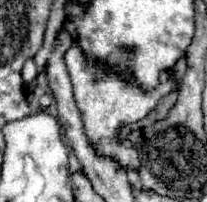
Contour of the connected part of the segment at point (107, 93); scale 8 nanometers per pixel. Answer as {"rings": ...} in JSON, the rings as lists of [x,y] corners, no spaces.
{"rings":[[[74,42],[72,48],[66,52],[66,66],[72,78],[72,86],[74,86],[74,98],[76,104],[82,112],[82,122],[84,122],[84,130],[86,136],[90,140],[90,144],[94,146],[98,156],[110,156],[116,160],[116,164],[122,170],[138,170],[138,150],[136,146],[128,146],[126,138],[116,138],[120,128],[130,126],[134,122],[140,122],[142,118],[146,118],[158,104],[158,100],[162,96],[166,96],[174,86],[174,78],[170,72],[162,72],[160,76],[160,86],[152,92],[142,92],[138,86],[126,82],[124,78],[116,76],[116,74],[108,74],[98,66],[90,64],[90,58],[86,58],[82,54],[82,50],[78,48],[78,44]]]}

